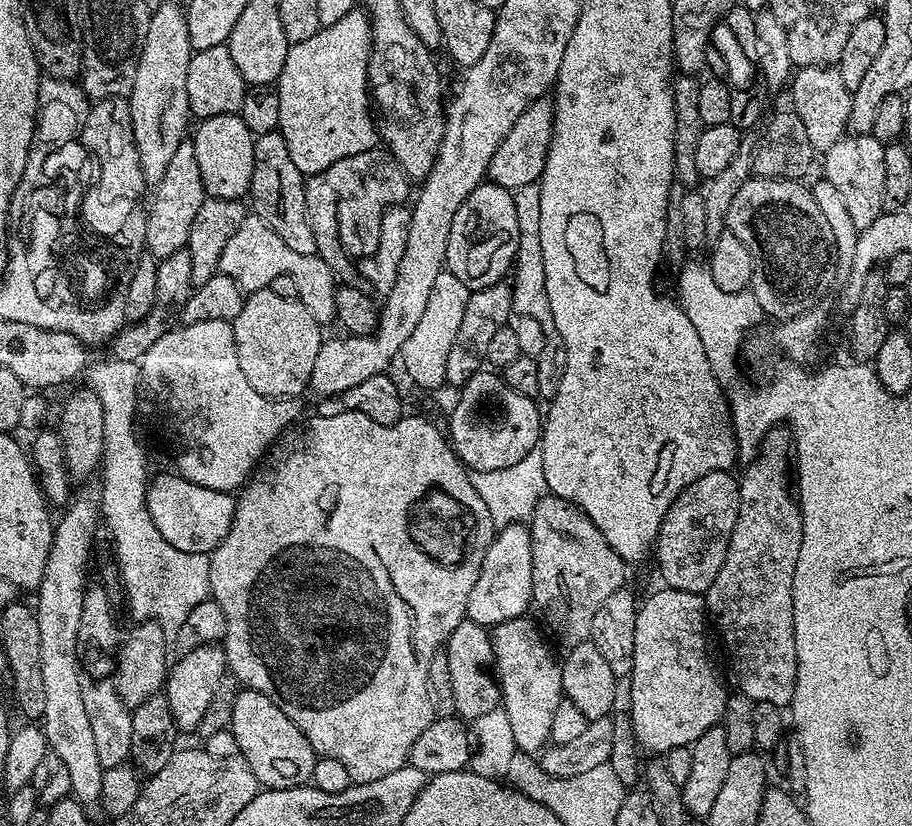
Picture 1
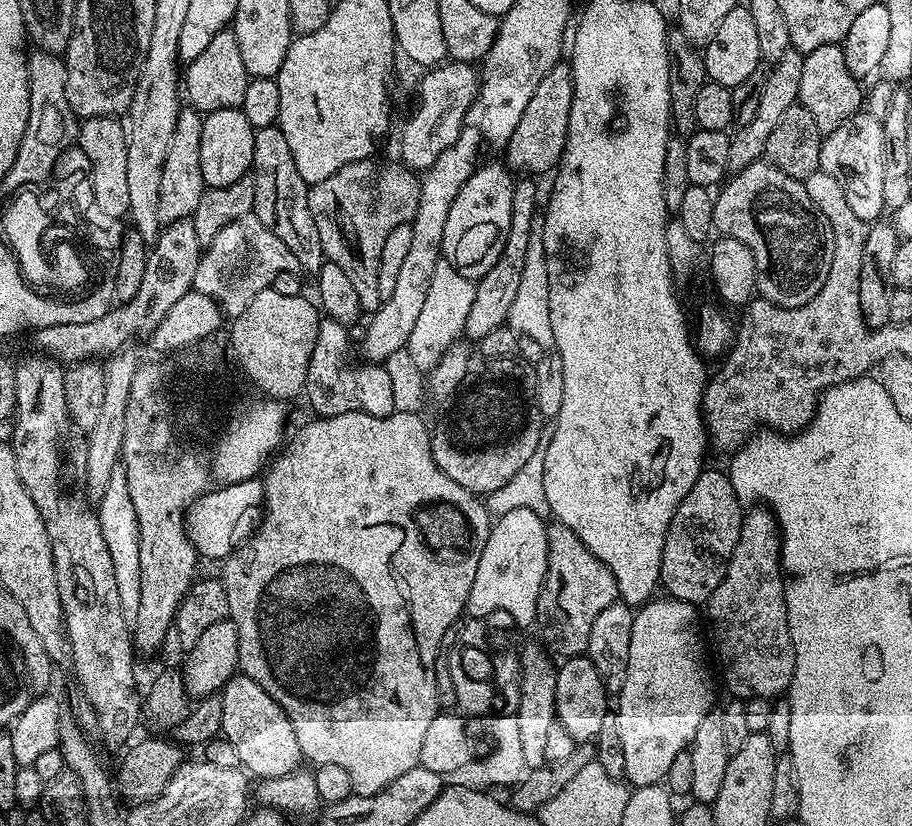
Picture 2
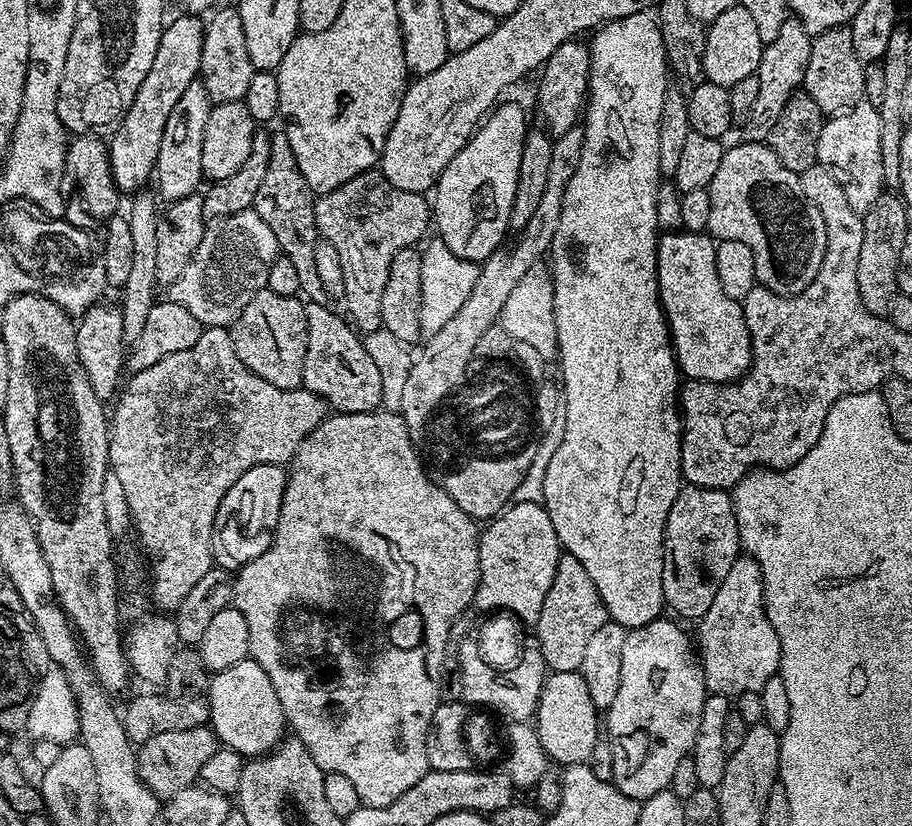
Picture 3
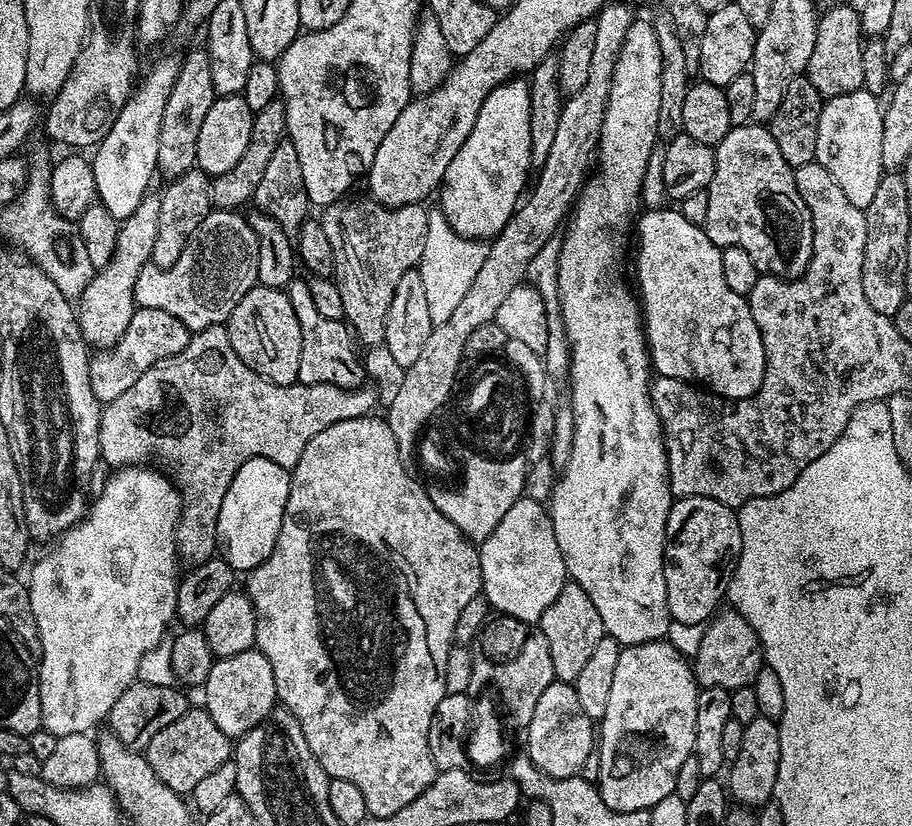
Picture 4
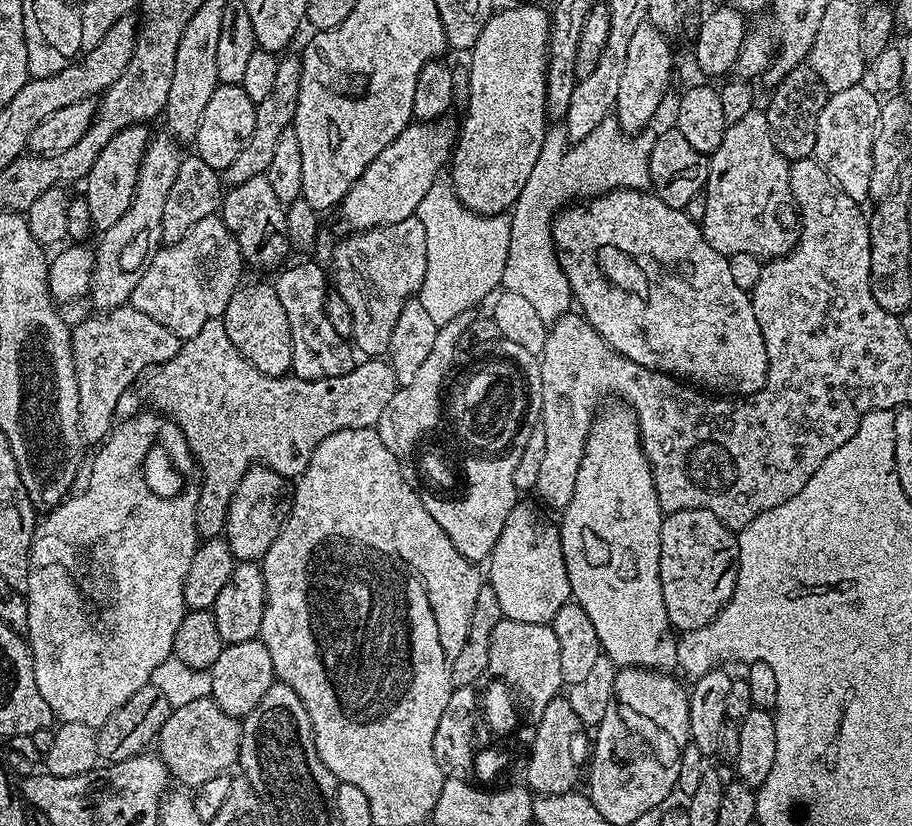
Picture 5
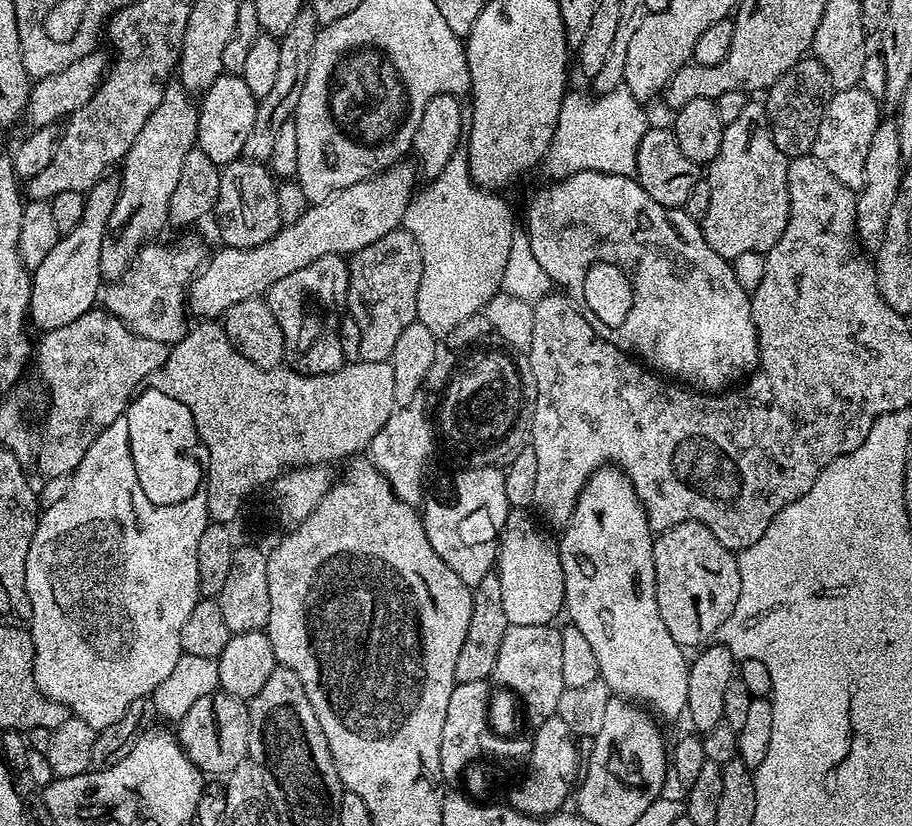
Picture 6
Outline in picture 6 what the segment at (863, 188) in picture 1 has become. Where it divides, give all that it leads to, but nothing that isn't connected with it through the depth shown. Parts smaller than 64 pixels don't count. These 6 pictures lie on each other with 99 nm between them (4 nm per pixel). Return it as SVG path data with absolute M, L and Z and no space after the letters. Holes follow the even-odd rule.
M862 87L847 88L841 92L833 91L832 97L825 106L821 121L818 122L818 134L814 140L811 155L838 178L846 187L859 190L866 178L866 153L870 151L870 142L874 130L878 130L882 113L881 101L873 98Z

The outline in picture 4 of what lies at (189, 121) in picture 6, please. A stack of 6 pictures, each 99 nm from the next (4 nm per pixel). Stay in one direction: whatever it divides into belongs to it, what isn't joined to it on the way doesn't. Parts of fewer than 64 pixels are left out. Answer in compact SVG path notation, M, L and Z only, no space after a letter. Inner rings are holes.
M149 194L120 224L118 242L114 242L114 254L106 267L99 269L92 280L82 290L78 298L78 319L80 333L85 344L96 350L112 348L126 334L126 326L130 326L130 318L134 318L138 307L134 298L134 282L138 282L138 274L149 264L154 250L154 238L158 234L159 195Z

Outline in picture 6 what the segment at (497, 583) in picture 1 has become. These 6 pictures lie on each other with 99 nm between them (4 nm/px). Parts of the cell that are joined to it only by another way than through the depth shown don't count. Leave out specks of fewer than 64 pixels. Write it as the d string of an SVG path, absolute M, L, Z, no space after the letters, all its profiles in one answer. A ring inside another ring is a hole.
M523 508L509 511L504 523L504 533L500 535L500 551L494 571L502 582L502 606L506 609L509 624L552 624L555 616L561 615L564 607L564 575L560 549L557 541L551 540L543 532L545 529L528 515Z

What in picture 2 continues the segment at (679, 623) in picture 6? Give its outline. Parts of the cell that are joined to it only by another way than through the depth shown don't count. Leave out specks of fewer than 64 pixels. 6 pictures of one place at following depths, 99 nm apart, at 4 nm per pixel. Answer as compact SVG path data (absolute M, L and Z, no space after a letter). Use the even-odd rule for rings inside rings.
M727 471L701 472L694 486L690 486L690 494L686 494L686 498L682 498L676 507L668 533L664 536L660 584L671 599L697 606L707 605L726 574L744 514L745 509L738 494L734 494Z

